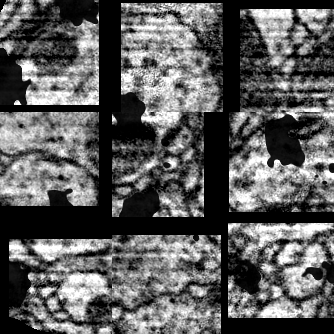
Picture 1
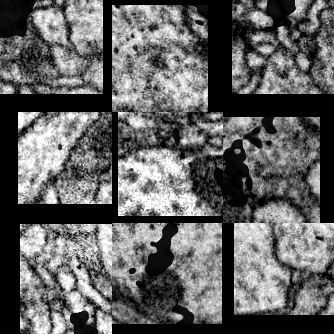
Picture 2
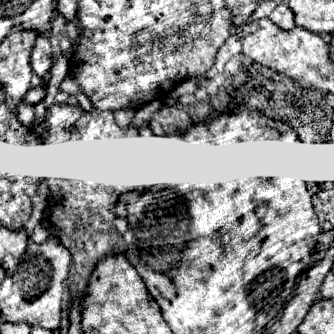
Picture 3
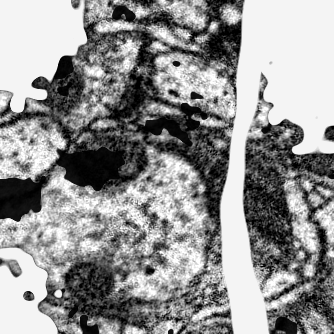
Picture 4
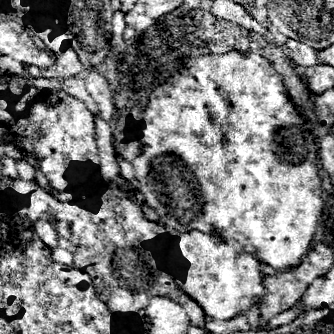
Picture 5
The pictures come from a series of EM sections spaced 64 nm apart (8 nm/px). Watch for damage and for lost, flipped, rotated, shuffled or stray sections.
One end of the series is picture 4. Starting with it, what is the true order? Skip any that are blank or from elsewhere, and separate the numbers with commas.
4, 5, 1, 2, 3

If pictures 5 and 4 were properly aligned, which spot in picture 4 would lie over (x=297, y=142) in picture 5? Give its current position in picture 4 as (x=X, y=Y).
(x=88, y=287)

